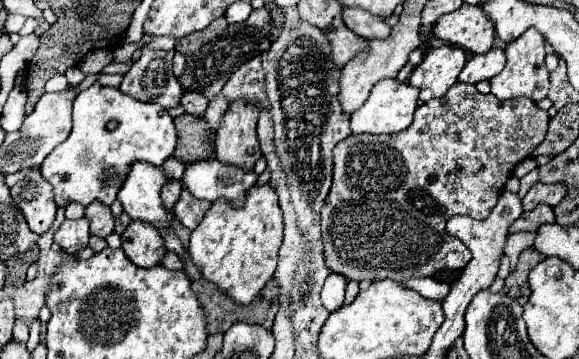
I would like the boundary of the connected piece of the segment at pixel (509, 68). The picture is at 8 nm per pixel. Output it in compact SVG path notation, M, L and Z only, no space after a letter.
M529 28L525 34L521 34L517 40L513 40L507 48L507 64L501 70L501 74L493 76L491 82L491 94L495 94L499 100L509 100L509 98L531 98L535 102L543 100L549 90L549 72L545 68L545 46L543 46L543 36L535 30Z

